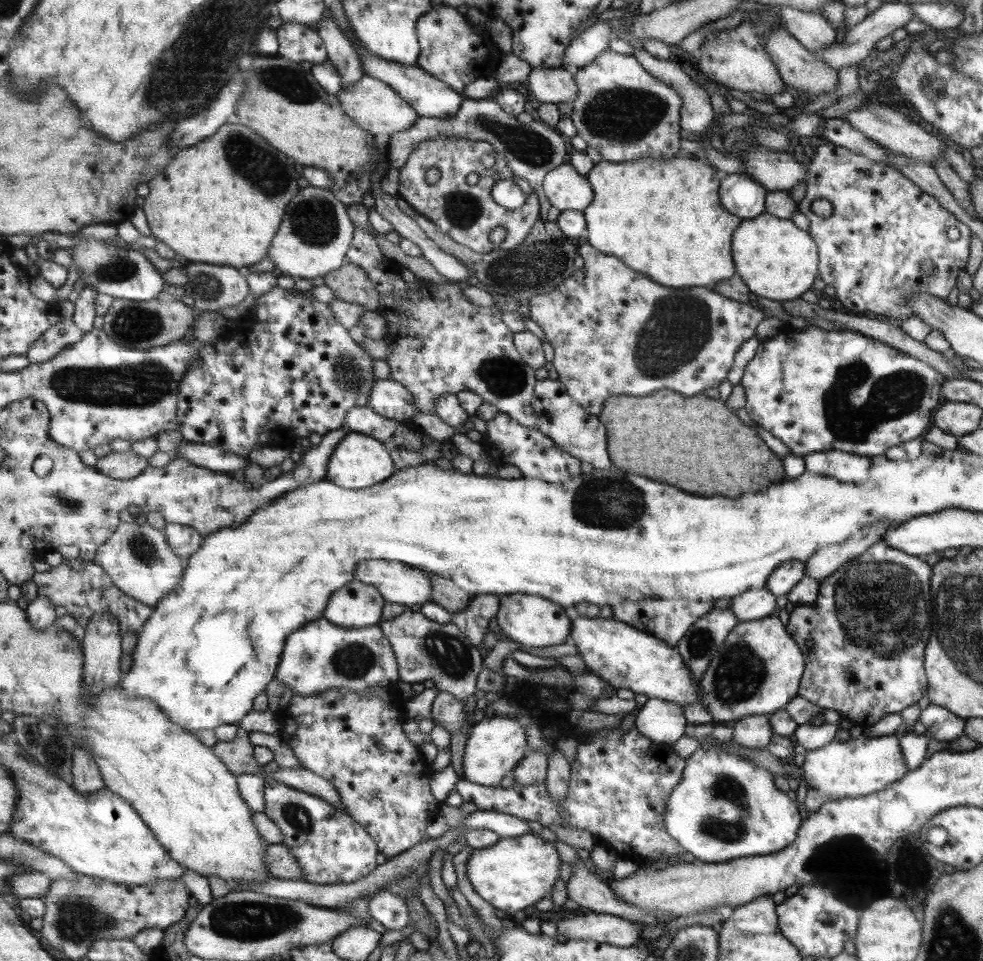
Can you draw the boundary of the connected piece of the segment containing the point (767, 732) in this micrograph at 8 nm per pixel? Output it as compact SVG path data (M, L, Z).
M768 715L743 717L733 722L733 742L749 749L767 749L773 730Z

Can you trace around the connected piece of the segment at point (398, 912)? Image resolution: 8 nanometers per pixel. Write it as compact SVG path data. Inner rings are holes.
M377 892L368 902L368 913L388 930L404 930L410 923L406 901L392 892Z

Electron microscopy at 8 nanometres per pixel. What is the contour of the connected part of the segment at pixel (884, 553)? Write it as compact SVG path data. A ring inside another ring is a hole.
M880 540L826 577L819 586L816 604L790 607L788 632L800 645L805 661L798 695L822 709L838 711L841 719L850 720L862 730L879 723L884 716L919 705L928 691L925 656L932 634L930 616L934 602L930 596L930 576L933 574L934 568L924 560ZM810 641L814 642L811 650L807 648ZM847 669L853 672L853 677L847 676Z

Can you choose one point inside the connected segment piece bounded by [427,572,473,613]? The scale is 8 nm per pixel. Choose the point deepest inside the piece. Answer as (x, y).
(450, 596)

